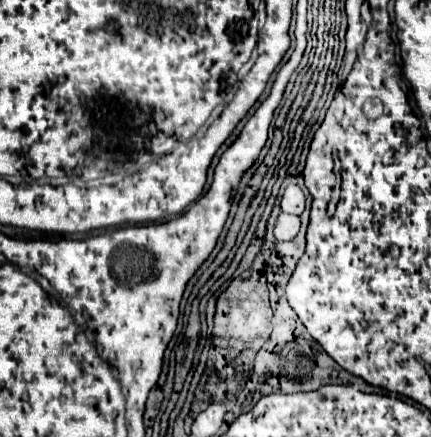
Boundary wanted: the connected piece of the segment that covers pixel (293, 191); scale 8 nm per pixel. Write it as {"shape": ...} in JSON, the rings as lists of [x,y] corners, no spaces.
{"shape":[[[290,184],[286,188],[286,192],[284,192],[284,198],[282,198],[282,212],[302,214],[304,212],[304,204],[306,204],[304,192],[296,184]]]}

